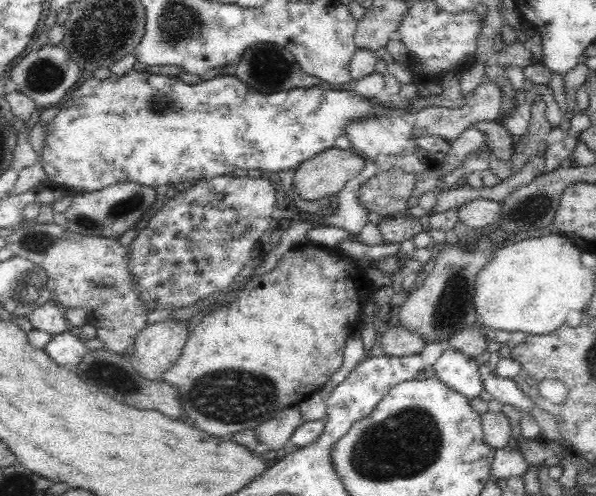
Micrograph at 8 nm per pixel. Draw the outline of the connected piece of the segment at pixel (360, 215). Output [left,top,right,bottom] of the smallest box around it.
[319,158,378,236]

